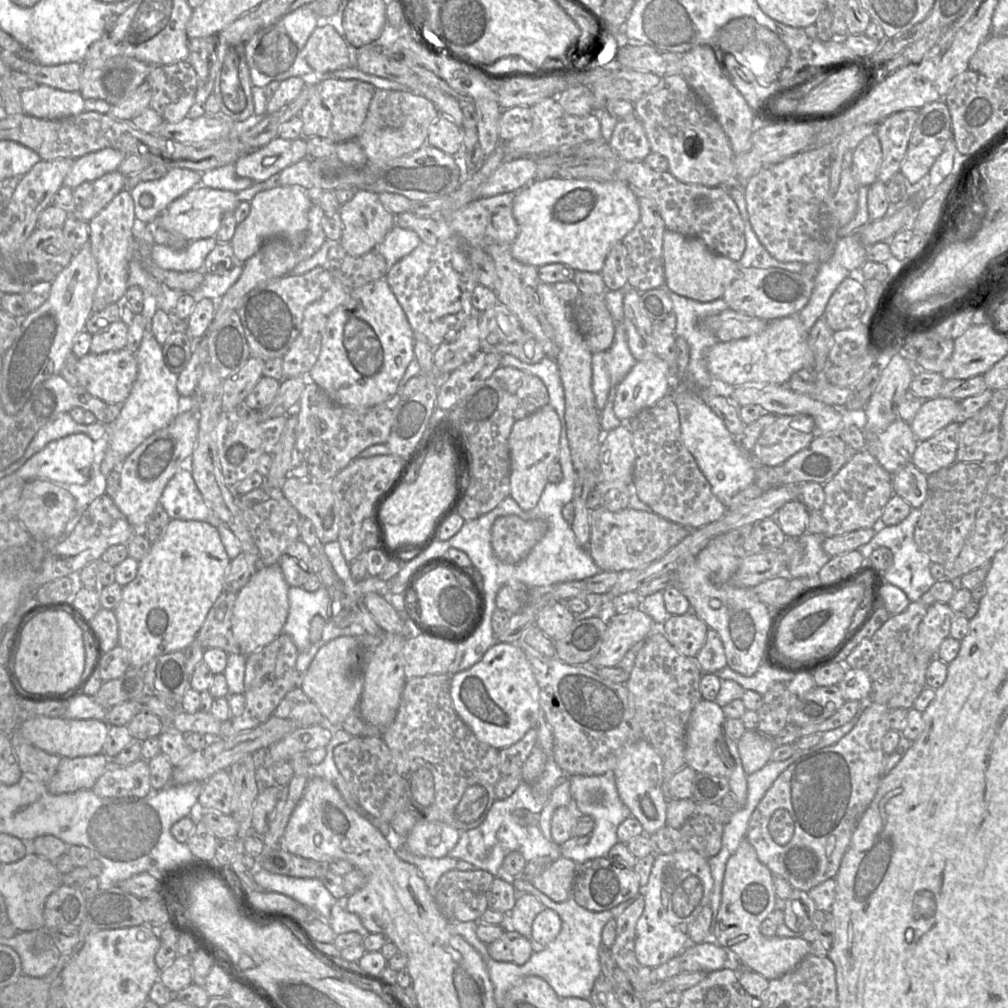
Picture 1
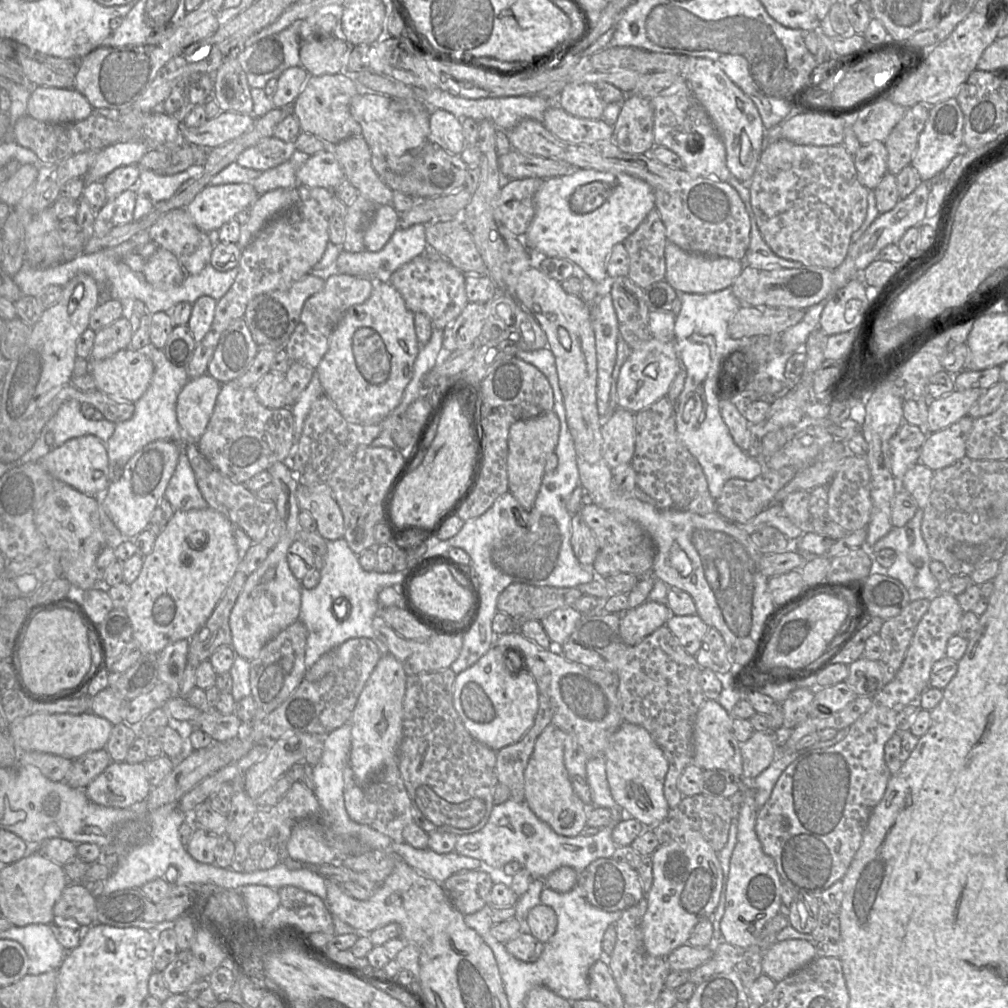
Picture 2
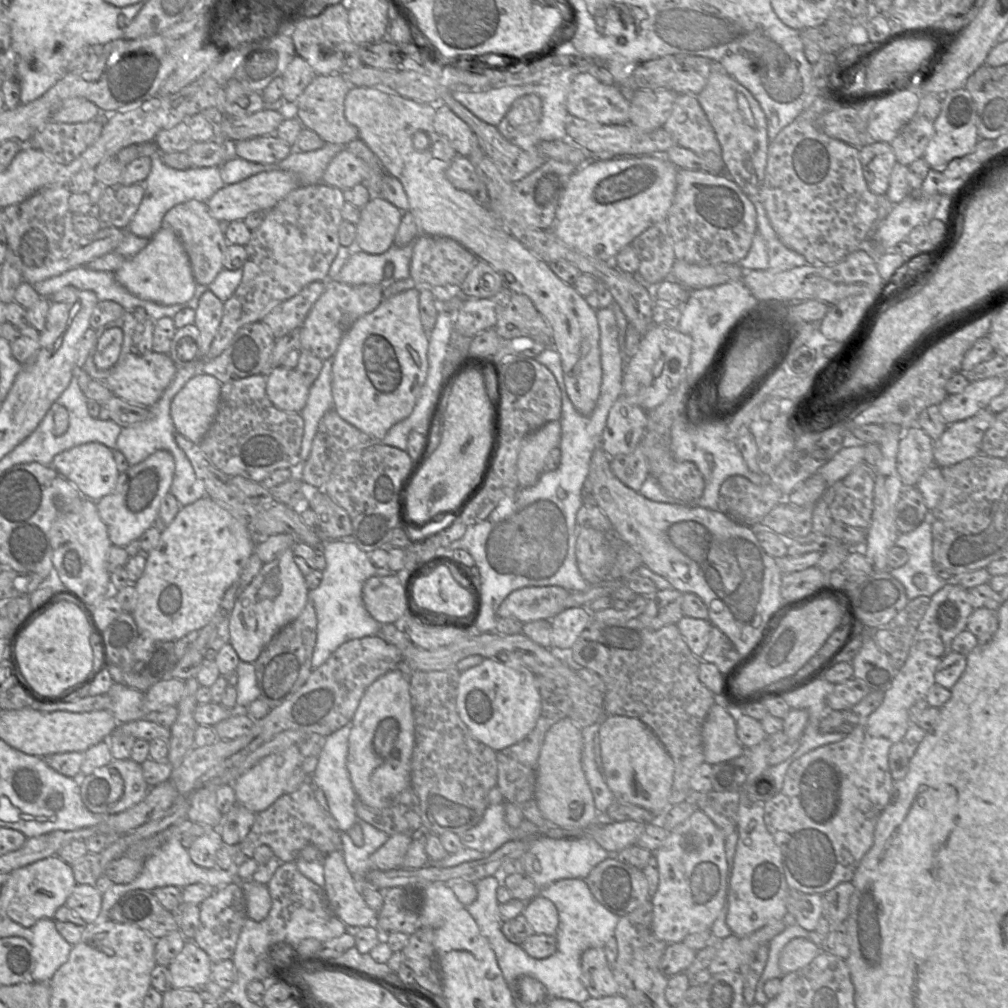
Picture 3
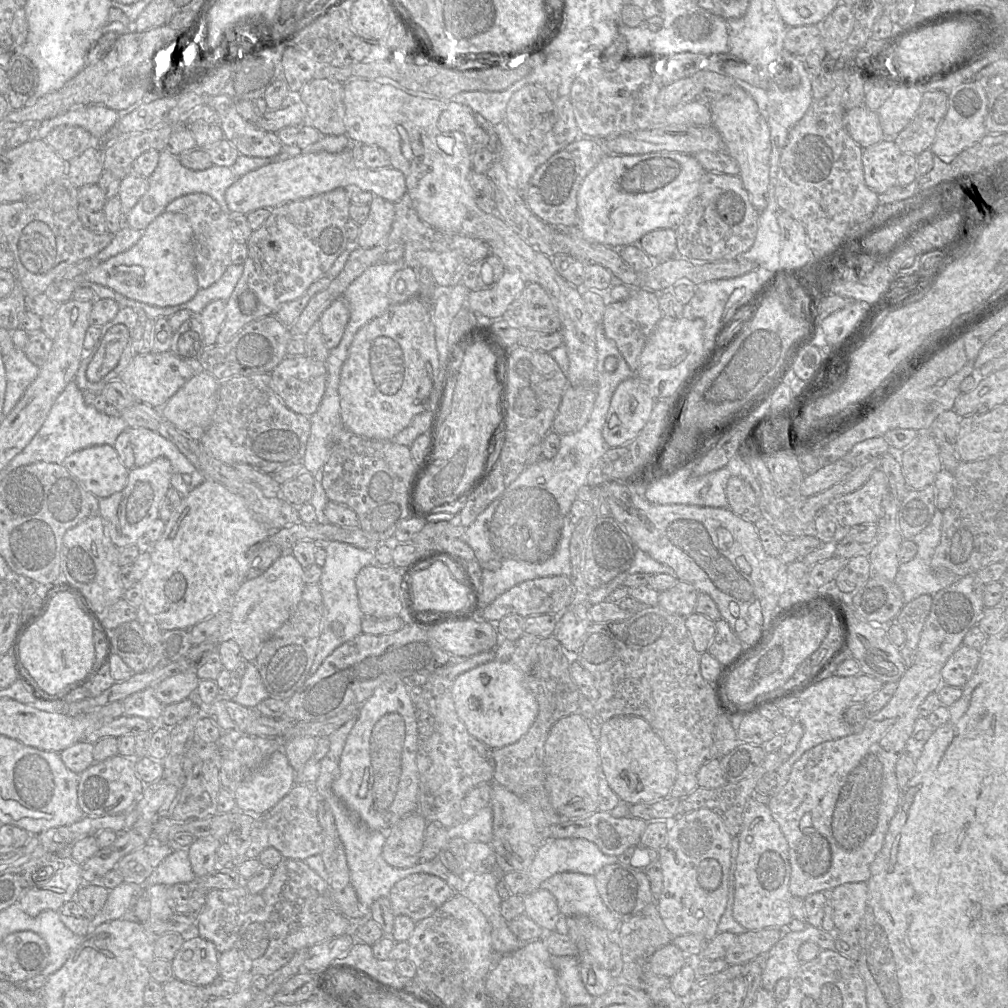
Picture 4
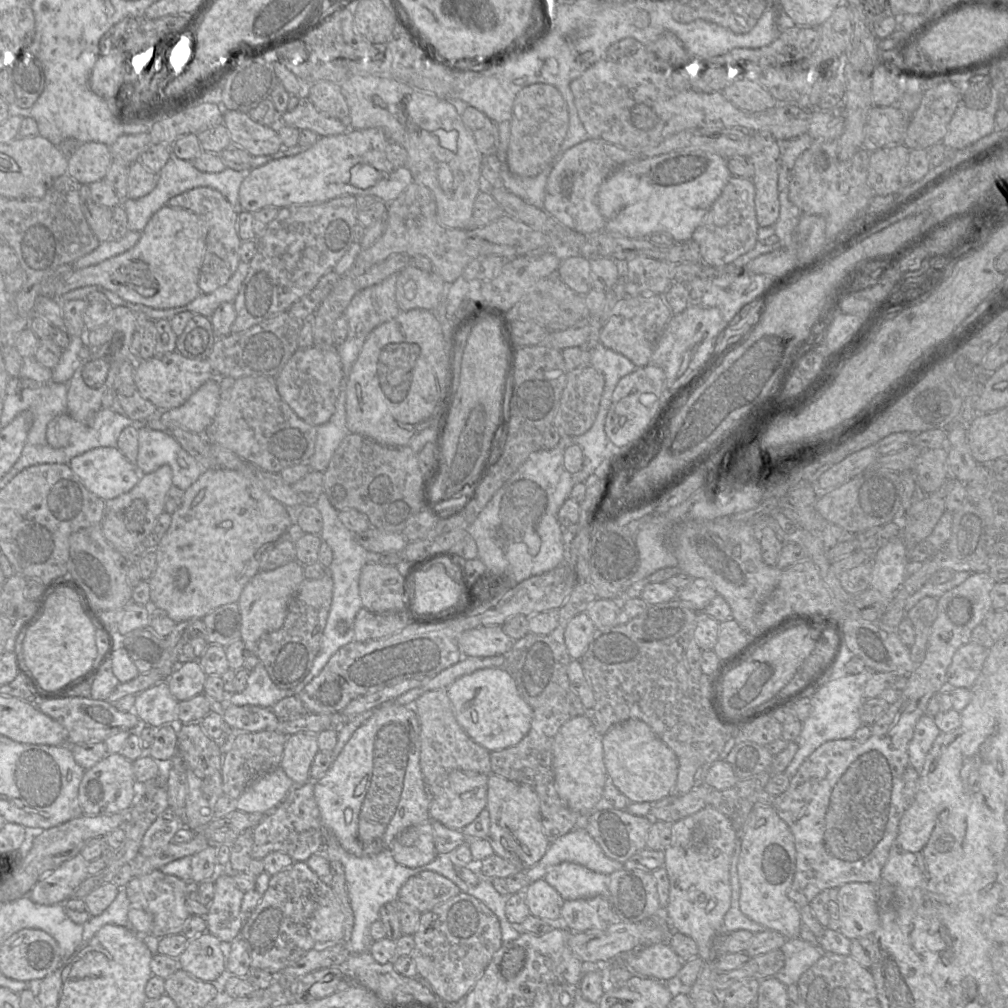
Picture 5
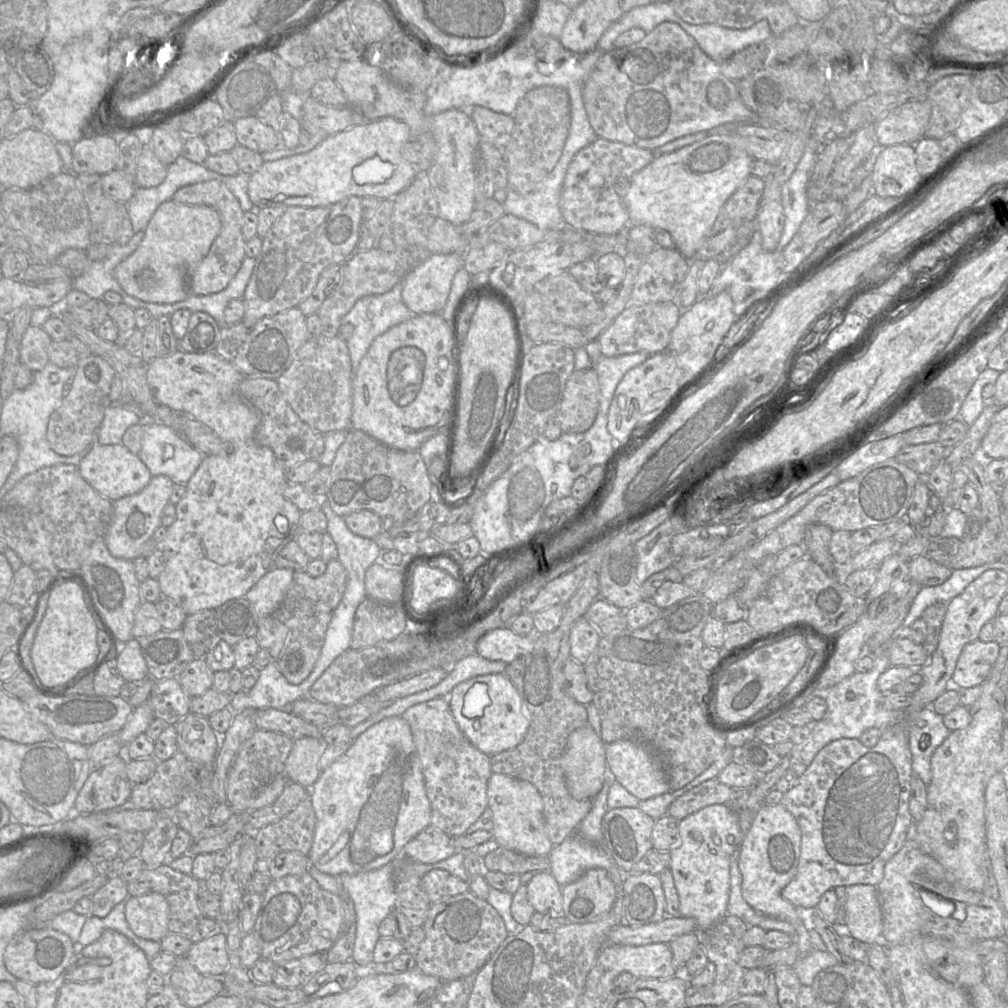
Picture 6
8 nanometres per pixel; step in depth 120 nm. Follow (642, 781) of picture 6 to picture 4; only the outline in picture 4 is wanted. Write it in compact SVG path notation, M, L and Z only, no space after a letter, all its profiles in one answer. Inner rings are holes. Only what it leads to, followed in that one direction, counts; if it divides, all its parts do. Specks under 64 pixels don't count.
M618 715L602 724L599 740L601 766L610 788L629 805L670 796L677 777L673 754L650 724L636 715Z

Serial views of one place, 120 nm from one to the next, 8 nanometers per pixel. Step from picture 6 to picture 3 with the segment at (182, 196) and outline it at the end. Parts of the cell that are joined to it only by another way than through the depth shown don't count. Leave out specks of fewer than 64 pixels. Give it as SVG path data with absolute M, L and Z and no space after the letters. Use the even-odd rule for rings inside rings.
M188 200L169 209L163 217L162 227L169 227L179 237L191 263L194 279L208 285L214 281L223 267L223 255L228 245L220 228L220 221L212 216L204 201Z

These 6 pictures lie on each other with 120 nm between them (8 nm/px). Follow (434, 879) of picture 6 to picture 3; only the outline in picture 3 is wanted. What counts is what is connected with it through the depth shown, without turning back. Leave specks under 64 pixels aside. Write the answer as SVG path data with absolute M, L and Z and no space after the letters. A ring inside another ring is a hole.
M418 888L378 889L384 899L375 926L382 933L402 932L412 935L421 928L422 892Z

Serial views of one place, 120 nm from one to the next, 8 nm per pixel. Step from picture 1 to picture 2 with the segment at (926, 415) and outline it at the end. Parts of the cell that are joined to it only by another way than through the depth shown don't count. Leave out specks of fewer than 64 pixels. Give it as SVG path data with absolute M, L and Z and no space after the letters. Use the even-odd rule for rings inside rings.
M980 388L954 390L937 399L930 399L927 433L942 430L968 415L970 407L986 390Z

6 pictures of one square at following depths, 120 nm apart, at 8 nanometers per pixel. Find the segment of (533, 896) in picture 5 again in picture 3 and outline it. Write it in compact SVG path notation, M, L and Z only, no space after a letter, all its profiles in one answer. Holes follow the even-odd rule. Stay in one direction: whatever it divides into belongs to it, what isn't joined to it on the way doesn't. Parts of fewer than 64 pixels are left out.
M537 895L526 903L522 912L536 934L555 936L559 925L559 913L549 899Z

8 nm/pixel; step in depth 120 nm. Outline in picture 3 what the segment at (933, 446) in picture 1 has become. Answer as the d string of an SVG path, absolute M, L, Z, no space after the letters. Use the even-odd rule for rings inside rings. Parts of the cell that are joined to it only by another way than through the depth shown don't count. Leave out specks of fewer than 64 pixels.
M983 408L969 418L948 425L941 437L934 441L934 464L947 467L978 455L983 436L995 415Z

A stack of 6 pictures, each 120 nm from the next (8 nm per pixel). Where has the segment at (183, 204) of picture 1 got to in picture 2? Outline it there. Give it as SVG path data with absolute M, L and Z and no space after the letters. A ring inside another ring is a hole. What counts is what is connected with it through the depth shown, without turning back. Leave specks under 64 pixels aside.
M251 183L207 185L186 207L198 228L204 232L219 230L259 194Z

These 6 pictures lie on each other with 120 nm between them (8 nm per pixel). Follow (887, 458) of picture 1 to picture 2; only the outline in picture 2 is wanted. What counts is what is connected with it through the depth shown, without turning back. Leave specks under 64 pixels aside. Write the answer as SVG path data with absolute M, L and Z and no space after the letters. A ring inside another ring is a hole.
M904 422L890 439L891 471L898 482L901 482L909 468L919 462L927 435L924 429Z

